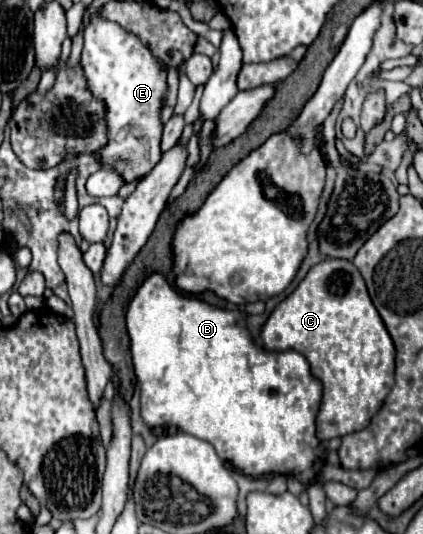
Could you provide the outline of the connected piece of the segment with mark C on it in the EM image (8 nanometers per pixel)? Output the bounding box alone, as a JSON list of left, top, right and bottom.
[260,259,394,441]

